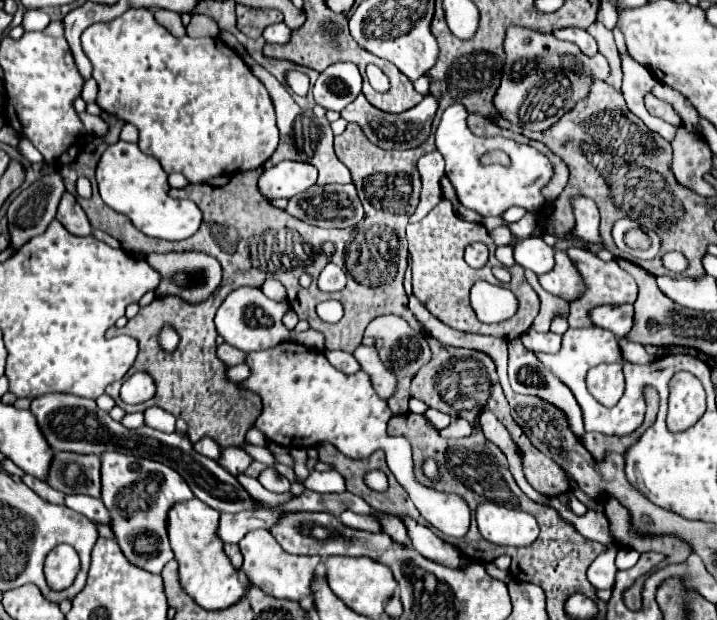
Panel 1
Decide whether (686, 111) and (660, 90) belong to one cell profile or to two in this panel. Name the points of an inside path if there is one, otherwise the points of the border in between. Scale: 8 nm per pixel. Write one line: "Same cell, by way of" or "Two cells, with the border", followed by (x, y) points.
Same cell, by way of (674, 98)

